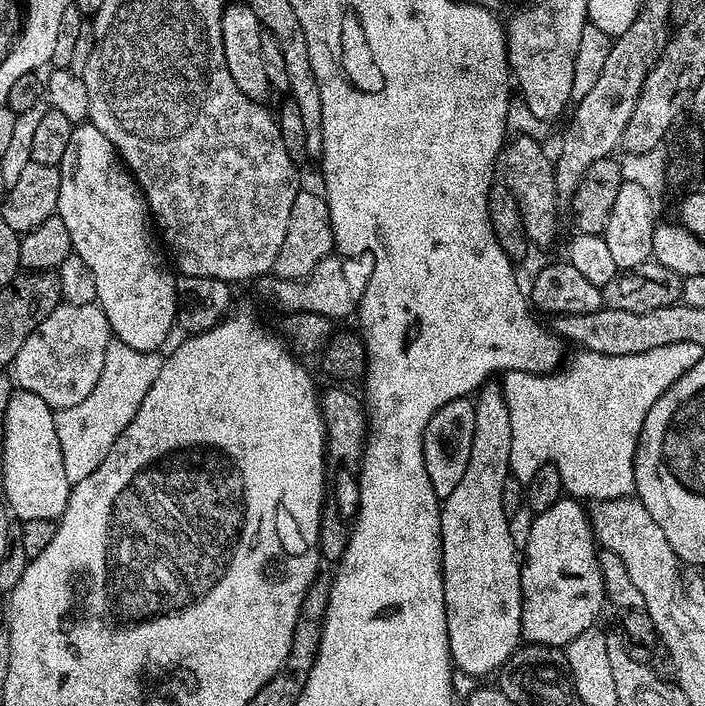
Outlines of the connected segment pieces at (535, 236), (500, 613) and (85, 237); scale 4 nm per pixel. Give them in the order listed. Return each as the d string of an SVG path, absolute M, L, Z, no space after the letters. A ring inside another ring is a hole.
M516 134L502 149L502 183L514 194L518 210L522 214L529 245L548 248L556 240L556 227L560 224L560 212L556 209L556 169L553 157L544 153L541 141L535 136ZM513 139L513 140L512 140Z
M488 382L475 393L474 438L468 451L466 466L461 468L458 486L443 497L440 509L441 572L444 574L446 630L452 663L461 672L482 678L504 667L504 663L521 647L522 582L521 553L510 538L510 514L502 506L502 486L510 475L510 410L506 406L504 389L499 383Z
M80 122L73 127L66 154L62 154L62 162L58 167L60 185L56 210L62 222L66 222L66 230L70 230L74 255L82 258L82 262L86 262L86 266L94 274L96 299L111 335L139 352L160 350L168 331L176 324L176 282L173 273L164 269L164 264L156 253L157 241L150 223L148 201L144 199L140 185L120 159L116 148L106 138L106 134L102 134L102 130L95 128L91 122Z

